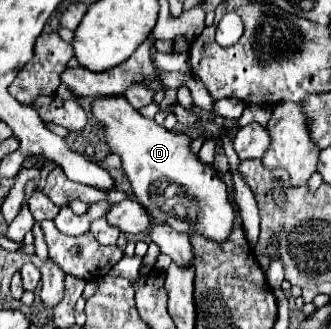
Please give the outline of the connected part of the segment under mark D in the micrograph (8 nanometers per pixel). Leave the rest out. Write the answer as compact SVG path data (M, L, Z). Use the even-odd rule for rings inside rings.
M124 96L94 100L92 114L104 124L110 150L120 156L138 204L144 206L152 218L178 232L196 230L216 242L228 238L234 222L228 190L216 176L216 170L200 164L198 156L188 150L190 136L168 132L154 120L144 118Z

